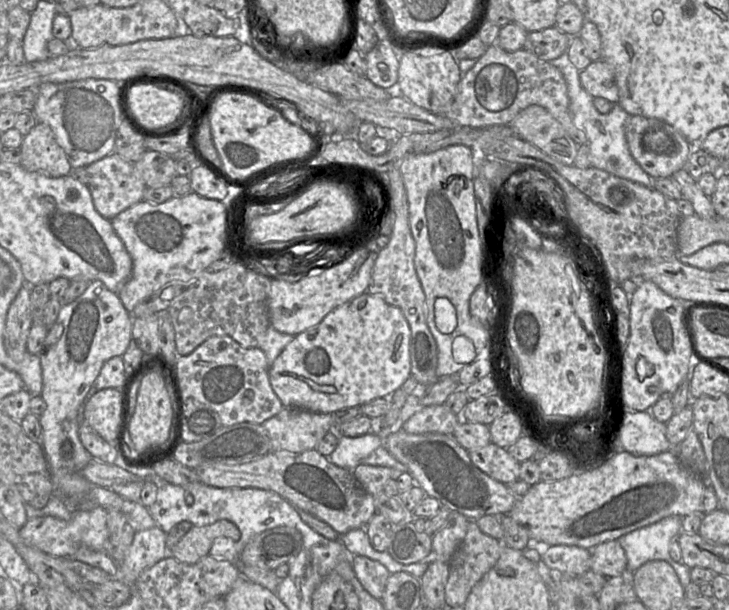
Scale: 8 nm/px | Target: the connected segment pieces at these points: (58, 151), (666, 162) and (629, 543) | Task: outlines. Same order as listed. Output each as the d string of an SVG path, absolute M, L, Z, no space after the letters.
M37 122L30 132L23 136L21 163L26 170L40 172L52 177L71 173L71 166L63 149L56 142L49 125Z
M639 115L629 116L625 123L629 151L638 165L652 178L670 178L684 169L689 156L689 142L669 124Z
M669 516L654 524L627 533L617 539L625 551L627 558L627 569L635 572L648 561L663 560L668 562L674 568L680 583L684 588L691 583L690 568L682 562L674 561L669 554L670 543L681 533L682 518L683 517L680 516Z

